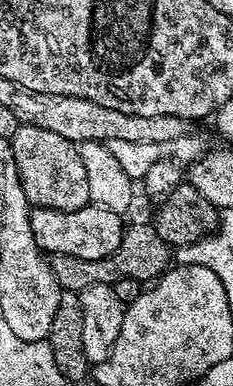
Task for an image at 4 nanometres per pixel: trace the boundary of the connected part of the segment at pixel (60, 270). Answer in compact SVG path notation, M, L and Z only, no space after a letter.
M129 223L124 229L124 237L113 256L101 260L83 260L69 256L51 257L52 273L65 292L81 292L86 286L114 283L118 277L134 278L141 282L152 282L164 275L170 267L170 246L158 238L155 227L148 224Z

